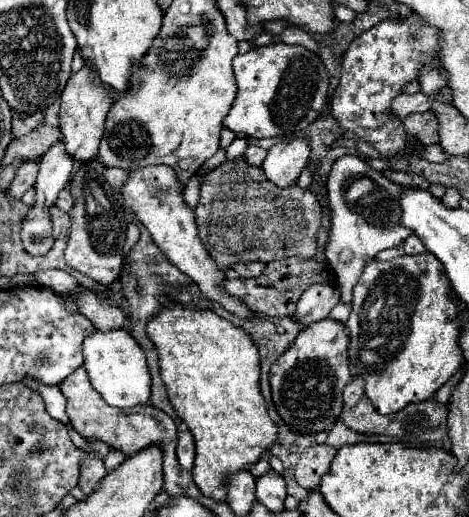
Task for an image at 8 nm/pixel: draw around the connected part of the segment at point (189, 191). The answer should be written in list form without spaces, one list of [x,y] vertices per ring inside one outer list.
[[[194,174],[190,178],[190,182],[186,184],[184,188],[184,202],[188,208],[196,208],[196,202],[198,202],[198,194],[200,194],[200,182],[198,182],[198,174]]]

